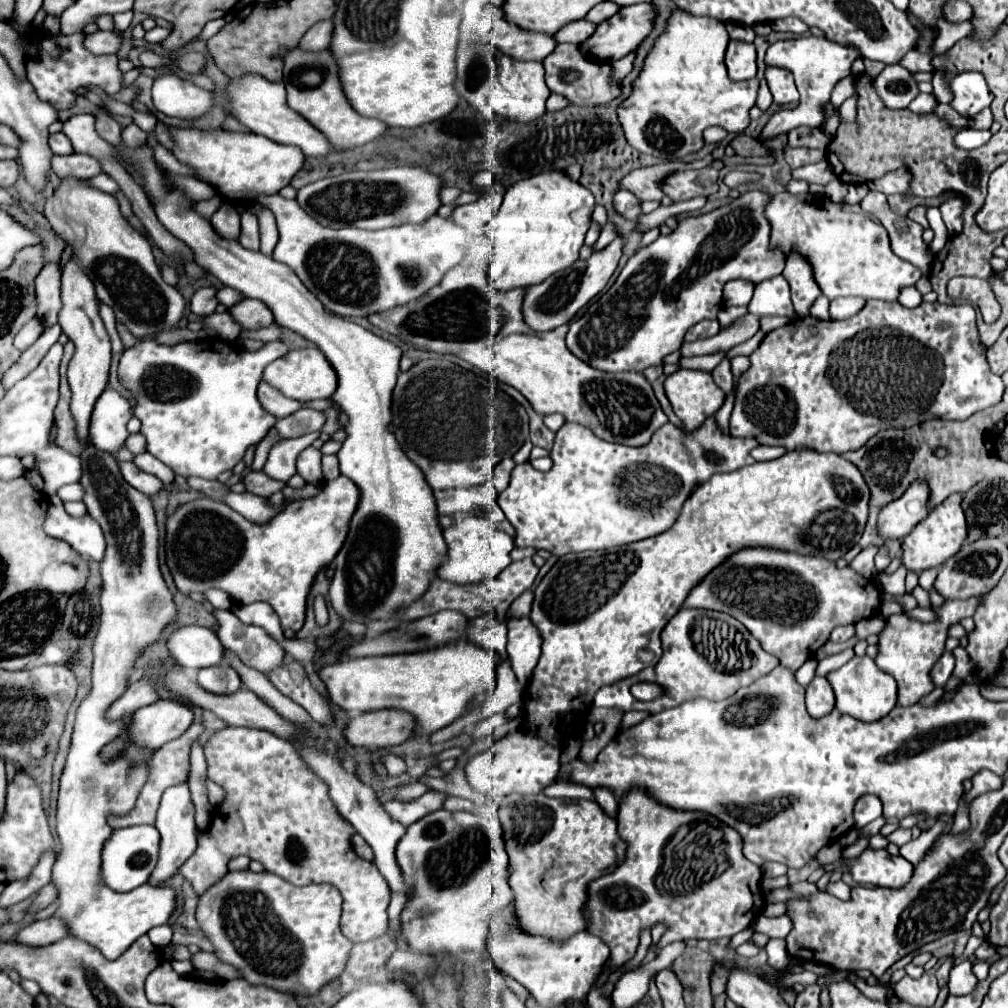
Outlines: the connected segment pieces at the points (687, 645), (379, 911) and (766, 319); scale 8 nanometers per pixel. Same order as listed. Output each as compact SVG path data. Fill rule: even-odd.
M681 608L671 620L669 624L663 628L661 632L661 640L663 640L663 656L661 660L653 666L653 668L645 668L641 670L637 676L629 676L629 678L623 678L615 684L609 684L609 686L603 686L597 694L595 694L595 700L593 700L593 706L613 706L613 708L621 708L625 712L629 710L649 710L651 714L657 714L665 708L673 708L673 706L679 706L687 700L695 700L695 698L707 698L707 700L725 700L729 698L731 694L735 694L741 686L749 686L753 684L757 678L765 676L767 672L771 672L779 660L771 654L767 654L753 638L747 640L747 648L749 648L749 654L751 654L751 664L749 666L735 666L733 668L727 668L725 672L719 670L715 664L717 660L721 660L721 642L717 644L715 638L713 638L713 632L705 630L703 628L703 620L705 616L709 614L717 614L717 612L709 612L709 610L693 610L693 608ZM641 680L647 680L647 682L657 682L661 684L667 692L665 696L653 700L653 702L641 702L641 700L635 700L629 692L631 684L635 682L641 682Z
M225 726L207 740L205 758L207 776L225 790L225 800L215 808L209 830L197 832L197 850L179 868L179 872L191 882L197 896L207 892L227 874L227 864L231 858L245 854L261 862L265 870L275 872L295 886L327 882L339 888L343 896L341 932L351 942L367 942L387 932L387 906L391 900L391 890L385 884L385 878L381 878L381 872L373 862L367 862L353 852L351 836L355 834L355 828L343 820L327 796L327 786L313 776L287 740L275 736L273 732L263 732L261 728Z
M764 316L760 319L760 329L768 333L775 328L779 328L789 323L789 319L782 316Z

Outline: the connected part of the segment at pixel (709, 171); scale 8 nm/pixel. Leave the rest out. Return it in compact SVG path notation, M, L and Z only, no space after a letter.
M703 168L703 170L687 170L671 174L663 182L663 192L673 202L691 200L697 196L711 196L717 192L717 170L715 168Z

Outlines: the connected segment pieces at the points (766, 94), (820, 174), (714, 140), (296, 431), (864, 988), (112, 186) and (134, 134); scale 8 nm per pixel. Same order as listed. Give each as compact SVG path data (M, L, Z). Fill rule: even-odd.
M763 78L761 80L761 86L759 86L759 96L757 96L757 102L755 102L755 106L757 108L761 108L761 110L767 110L769 106L771 106L771 92L769 92L769 88L767 88L767 80Z
M825 159L818 163L792 170L791 175L793 179L806 180L809 183L811 193L814 194L823 193L823 191L816 191L816 187L824 188L830 181L837 178L833 172L833 167Z
M713 126L705 129L703 133L706 144L717 144L727 136L727 131L721 127Z
M301 408L299 412L293 412L291 416L285 416L285 418L277 420L275 430L283 438L297 438L297 436L303 436L307 432L321 430L323 422L325 422L323 412L309 410L309 408Z
M849 976L849 980L853 980L857 984L857 988L871 1000L879 1000L879 1002L885 1002L887 1000L887 986L883 984L875 984L875 986L869 986L865 984L865 980L857 978L857 976Z
M101 173L96 177L87 180L87 182L90 186L109 194L114 194L120 190L115 180L105 173Z
M132 123L123 129L121 137L124 144L128 147L135 148L146 141L147 134L140 130L136 124Z

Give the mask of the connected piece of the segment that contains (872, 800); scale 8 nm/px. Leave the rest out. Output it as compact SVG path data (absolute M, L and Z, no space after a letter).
M863 794L855 804L855 812L853 812L855 826L863 828L869 822L877 820L879 816L881 816L881 800L877 800L877 796L873 794Z

